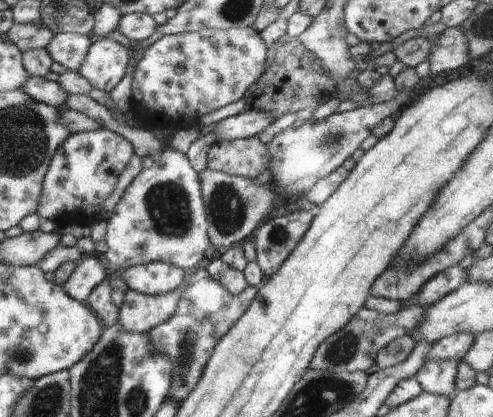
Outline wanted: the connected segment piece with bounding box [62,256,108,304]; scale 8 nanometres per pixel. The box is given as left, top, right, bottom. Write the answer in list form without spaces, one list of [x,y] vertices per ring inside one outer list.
[[[84,258],[76,262],[74,272],[63,284],[62,288],[68,296],[81,303],[87,302],[92,290],[104,280],[108,280],[108,270],[104,261],[96,258]]]

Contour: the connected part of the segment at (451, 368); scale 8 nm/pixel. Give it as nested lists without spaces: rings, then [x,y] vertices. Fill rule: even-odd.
[[[426,361],[415,374],[423,391],[448,397],[452,400],[457,393],[457,361]]]

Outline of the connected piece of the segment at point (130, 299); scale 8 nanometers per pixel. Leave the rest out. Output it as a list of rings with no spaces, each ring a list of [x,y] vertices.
[[[128,288],[118,309],[118,323],[129,333],[147,333],[176,312],[180,295],[176,290],[165,295],[150,296]]]

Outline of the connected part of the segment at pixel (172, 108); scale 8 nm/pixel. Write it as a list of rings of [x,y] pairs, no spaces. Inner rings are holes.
[[[252,27],[221,31],[203,28],[192,33],[164,35],[143,50],[135,66],[132,80],[132,103],[136,110],[146,110],[146,114],[164,117],[174,126],[182,129],[192,127],[198,124],[199,118],[204,114],[236,102],[244,96],[244,92],[261,77],[268,65],[266,52],[268,52],[268,47],[260,37],[259,31]]]

